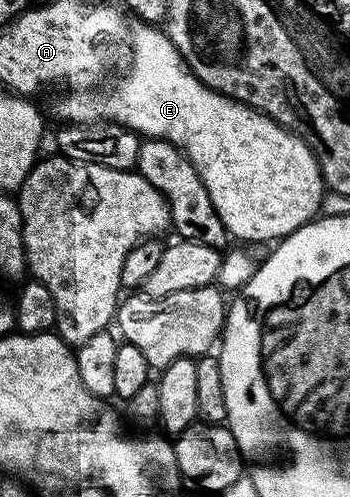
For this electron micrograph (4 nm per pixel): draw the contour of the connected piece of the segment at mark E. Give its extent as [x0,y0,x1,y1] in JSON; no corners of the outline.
[54,22,324,243]

